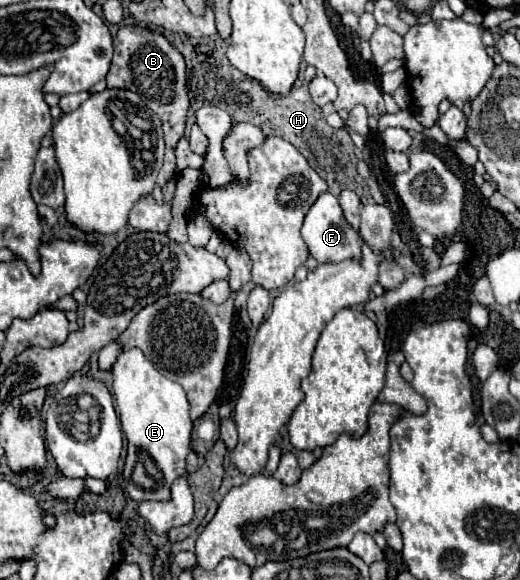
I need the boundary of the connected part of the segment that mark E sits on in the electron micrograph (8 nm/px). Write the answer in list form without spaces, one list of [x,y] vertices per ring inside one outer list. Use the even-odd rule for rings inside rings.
[[[129,349],[123,351],[113,365],[113,393],[117,415],[129,443],[123,469],[123,479],[127,483],[125,493],[137,503],[169,501],[171,485],[187,473],[185,457],[191,449],[193,421],[183,387],[163,377],[141,349]]]

